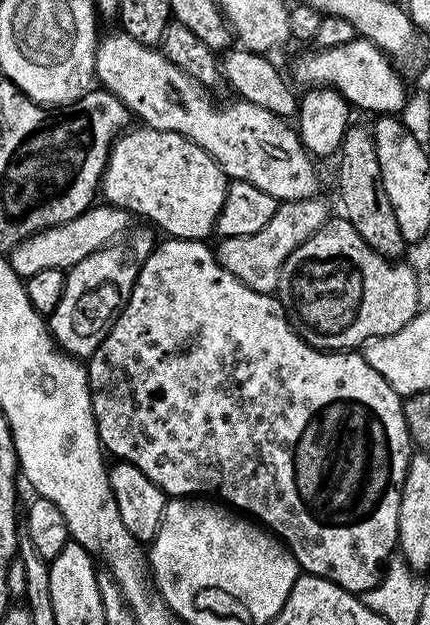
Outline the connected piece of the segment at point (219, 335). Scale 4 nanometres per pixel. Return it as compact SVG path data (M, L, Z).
M170 237L164 238L164 240L164 243L163 240L156 242L155 248L152 249L145 261L145 265L141 265L141 273L137 273L137 281L133 285L133 293L129 297L125 309L109 329L105 341L101 341L99 348L91 354L90 359L86 360L85 363L87 380L91 390L91 408L95 414L95 424L97 425L102 450L108 456L115 455L111 457L116 460L137 465L137 469L141 469L141 473L145 473L145 477L149 477L149 481L153 481L153 485L160 487L163 494L168 497L214 497L216 500L230 505L236 512L246 513L252 520L258 521L268 532L274 533L282 540L287 550L291 552L292 557L297 560L300 568L306 574L316 575L325 581L333 581L333 585L352 593L362 593L373 589L379 584L385 570L385 564L392 558L399 542L397 537L397 512L401 510L401 485L405 481L405 469L409 465L413 454L411 435L407 432L405 417L403 416L403 399L389 385L389 381L385 381L385 377L381 377L381 373L377 373L377 369L373 369L373 365L369 365L369 361L363 359L362 354L351 349L345 351L320 351L310 347L291 327L285 309L278 298L274 294L263 295L260 291L249 289L249 285L245 285L240 279L233 277L233 273L229 273L229 269L225 269L219 264L218 254L212 248L210 251L204 240L173 239Z

